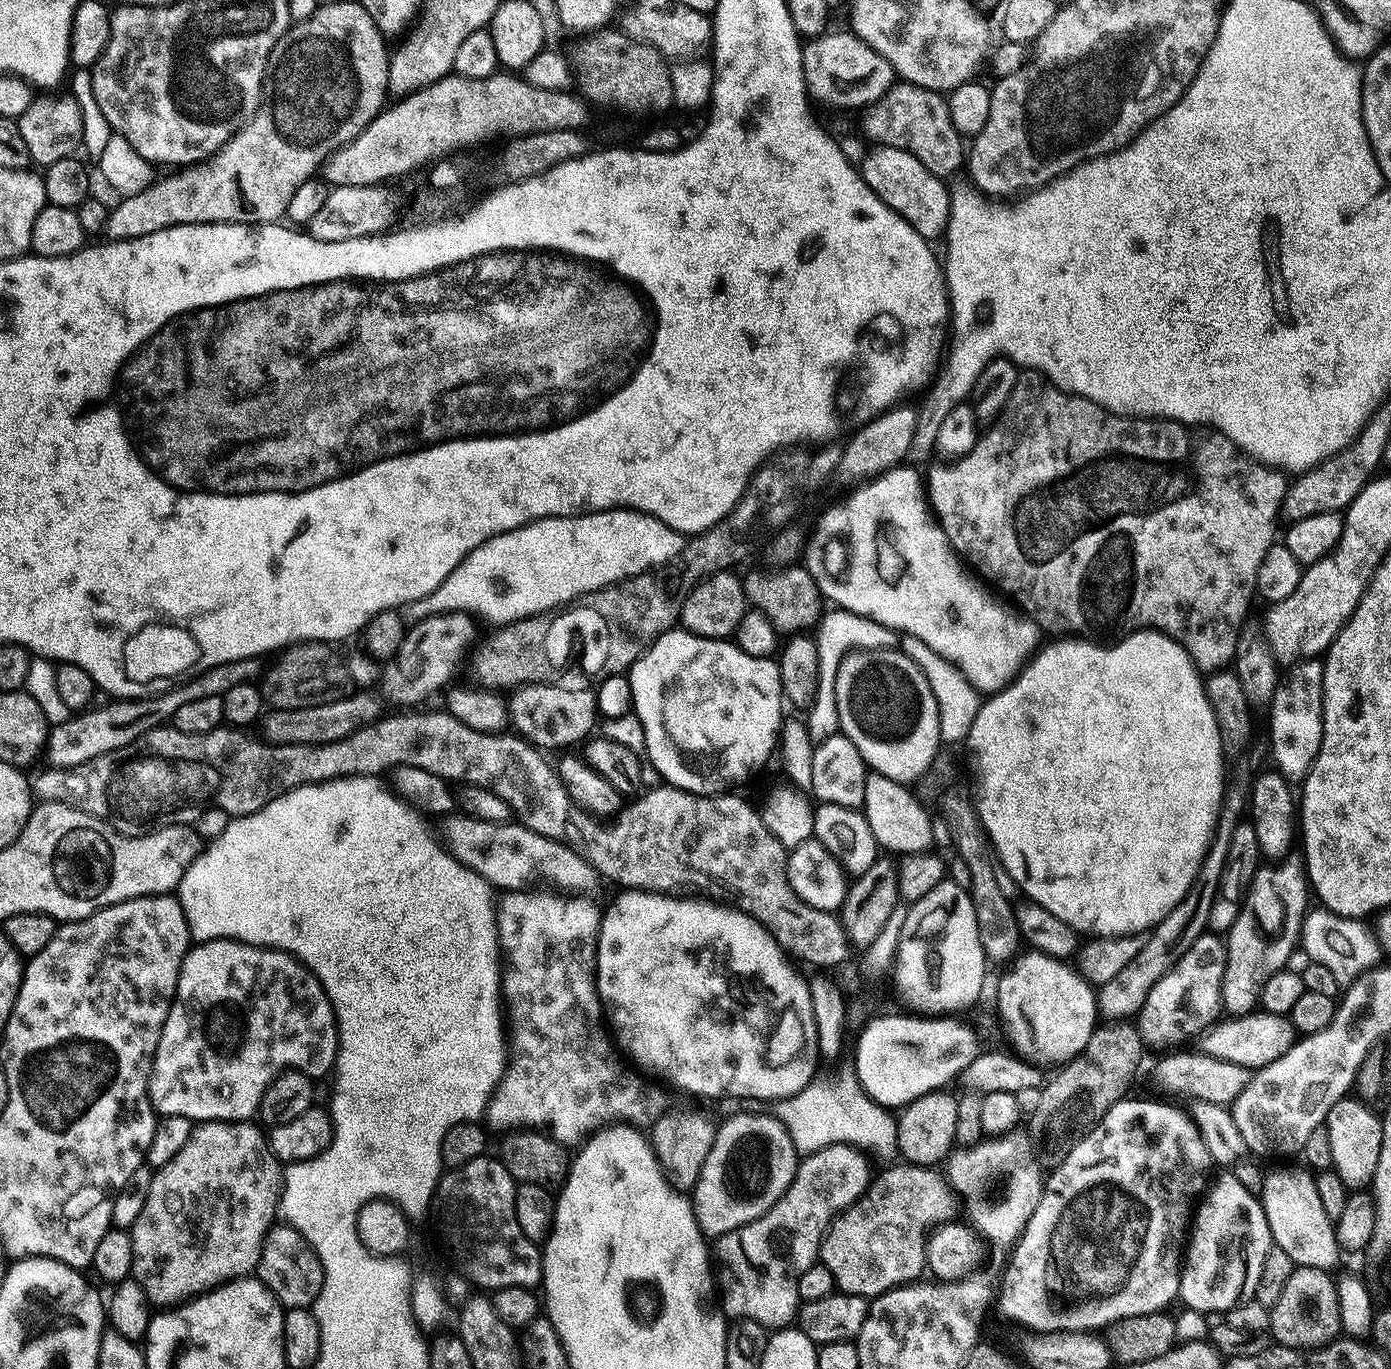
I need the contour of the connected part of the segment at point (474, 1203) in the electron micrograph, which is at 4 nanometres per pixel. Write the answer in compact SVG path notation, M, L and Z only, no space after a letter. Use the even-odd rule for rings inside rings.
M485 1154L466 1162L466 1166L445 1171L436 1185L436 1193L444 1200L444 1212L452 1216L456 1232L468 1232L468 1240L472 1240L468 1272L472 1272L471 1283L477 1289L484 1290L488 1284L535 1289L541 1283L541 1249L522 1234L518 1214L514 1214L517 1183L499 1158Z

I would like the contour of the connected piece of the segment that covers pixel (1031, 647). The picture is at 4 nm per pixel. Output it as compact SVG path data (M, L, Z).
M897 466L891 470L885 470L879 474L873 475L863 482L857 483L860 485L858 485L852 493L847 493L847 495L843 497L844 572L840 572L840 580L836 580L836 584L832 584L832 580L824 580L823 595L827 597L827 599L832 599L833 602L836 603L833 605L835 605L837 609L870 618L874 622L878 622L882 626L892 629L892 631L897 634L922 638L922 642L926 642L926 646L930 646L930 650L938 650L938 654L942 654L942 658L946 658L954 666L958 666L962 669L966 674L966 678L981 694L998 692L1000 689L1008 687L1008 685L1016 679L1017 673L1020 672L1021 668L1024 667L1033 653L1037 651L1038 645L1041 643L1040 636L1042 637L1042 630L1032 621L1030 616L1024 615L1023 612L1013 607L1011 603L1005 602L995 591L985 587L985 585L969 571L965 561L961 560L957 552L952 549L951 542L949 542L946 538L946 534L939 526L928 502L925 481L923 479L916 480L915 470L904 467L905 466Z

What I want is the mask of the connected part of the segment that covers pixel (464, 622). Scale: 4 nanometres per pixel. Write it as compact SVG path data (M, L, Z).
M440 612L437 616L415 621L405 631L402 646L398 646L392 659L383 665L378 681L381 694L392 704L420 706L416 704L430 699L436 691L439 693L447 689L453 683L452 675L459 670L464 655L473 651L472 643L476 640L475 622L477 623L466 612Z

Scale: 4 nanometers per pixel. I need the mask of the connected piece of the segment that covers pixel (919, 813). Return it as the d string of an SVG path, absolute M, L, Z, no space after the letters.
M869 771L866 778L862 811L877 845L889 853L927 852L933 847L932 820L912 791L911 787L894 782L894 778L886 778L886 774Z

